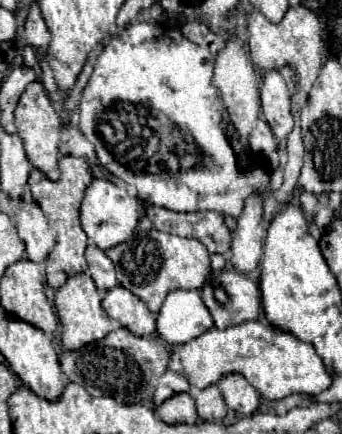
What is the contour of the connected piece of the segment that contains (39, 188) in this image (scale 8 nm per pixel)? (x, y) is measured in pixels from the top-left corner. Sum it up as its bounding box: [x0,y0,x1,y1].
[28,156,92,288]

